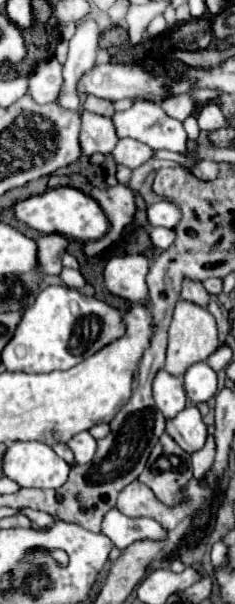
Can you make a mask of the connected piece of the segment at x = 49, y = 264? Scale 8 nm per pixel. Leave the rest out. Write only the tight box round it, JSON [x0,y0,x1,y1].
[37,233,69,275]

